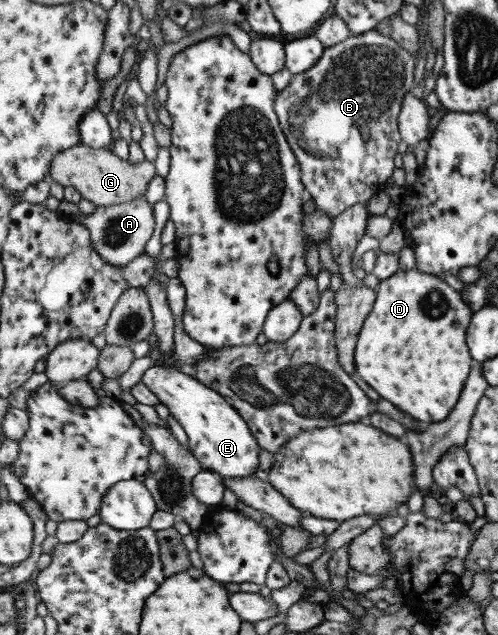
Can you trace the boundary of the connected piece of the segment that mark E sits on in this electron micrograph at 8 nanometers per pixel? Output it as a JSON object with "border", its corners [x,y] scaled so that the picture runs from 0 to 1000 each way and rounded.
{"border":[[[335,567],[335,572],[325,573],[311,570],[305,580],[291,584],[283,602],[315,620],[321,636],[341,646],[341,652],[373,677],[382,706],[408,739],[436,743],[450,753],[512,748],[520,734],[518,688],[446,619],[363,586],[351,567]]]}

